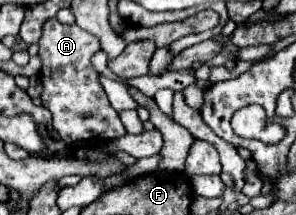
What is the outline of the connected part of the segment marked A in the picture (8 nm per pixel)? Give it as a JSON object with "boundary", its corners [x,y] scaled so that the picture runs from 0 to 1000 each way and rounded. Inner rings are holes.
{"boundary":[[[169,84],[142,112],[142,167],[128,186],[128,260],[142,279],[142,316],[128,335],[128,363],[149,419],[135,456],[142,493],[176,521],[182,600],[243,679],[338,684],[345,660],[426,623],[399,521],[372,493],[358,428],[331,372],[338,344],[311,307],[311,260],[331,233],[331,177],[277,149],[277,130],[257,112],[203,112],[189,84]]]}

